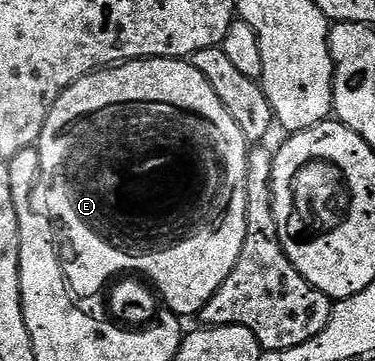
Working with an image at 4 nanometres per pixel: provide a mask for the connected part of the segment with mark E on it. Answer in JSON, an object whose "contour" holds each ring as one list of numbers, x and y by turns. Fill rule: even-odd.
{"contour":[[139,58,136,62,122,62,119,66,97,70,94,74,87,74,84,78,79,78,74,84,70,84,70,88,66,88,66,92,62,92,62,96,58,96,54,108,50,108,50,116,46,116,46,124,40,133,38,149,40,151,39,181,53,186,50,217,58,227,58,238,62,243,59,247,60,263,64,269,64,278,68,281,68,285,76,287,76,291,80,291,80,294,92,294,92,291,96,290,98,286,108,284,112,278,112,270,125,270,126,273,133,276,137,274,146,276,161,303,167,306,171,313,177,316,199,315,200,309,208,303,210,296,214,296,214,292,218,292,218,288,222,288,222,284,226,280,226,276,230,276,234,264,238,264,238,256,242,252,242,240,246,240,246,192,248,191,248,151,250,149,250,143,242,136,242,128,238,128,238,124,234,124,234,116,230,116,230,112,226,112,226,108,222,108,222,100,218,100,214,88,210,88,210,84,206,80,206,76,202,76,202,72,198,72,198,68,194,68,191,61,178,58]]}

